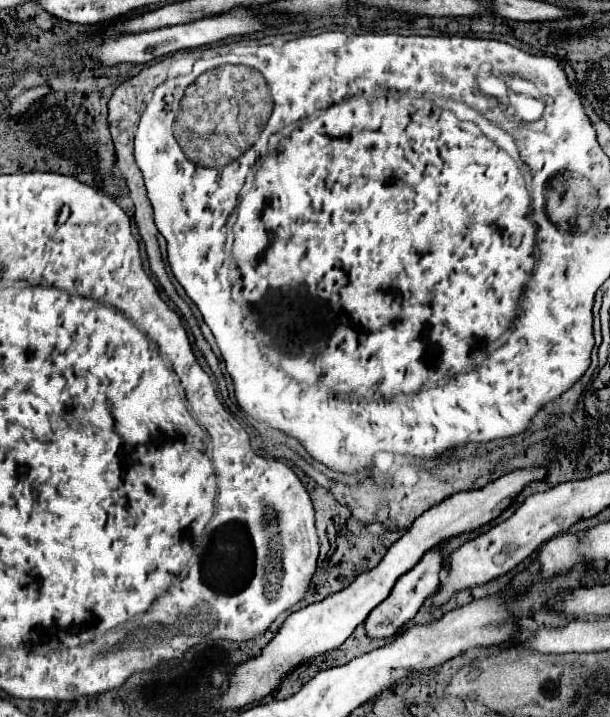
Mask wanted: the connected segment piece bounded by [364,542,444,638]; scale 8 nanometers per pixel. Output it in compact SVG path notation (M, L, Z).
M444 542L426 550L426 554L420 558L420 562L412 570L408 570L404 576L398 578L390 596L384 602L380 602L364 622L366 632L368 632L370 638L390 638L402 628L402 624L406 624L408 620L414 618L414 614L420 610L424 600L438 590L438 586L440 586L440 576L438 574L444 568L442 562L444 562Z

